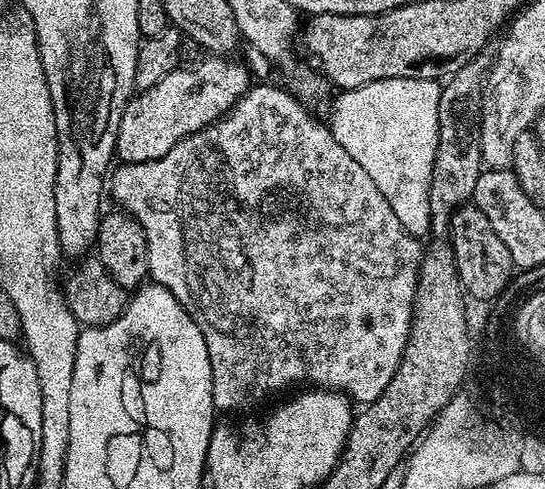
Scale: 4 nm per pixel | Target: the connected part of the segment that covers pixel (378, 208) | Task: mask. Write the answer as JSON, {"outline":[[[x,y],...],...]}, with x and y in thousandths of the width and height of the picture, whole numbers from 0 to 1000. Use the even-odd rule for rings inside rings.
{"outline":[[[495,172],[461,178],[415,235],[316,299],[301,323],[248,335],[218,333],[198,368],[200,399],[209,399],[217,415],[211,419],[222,431],[237,434],[268,474],[273,571],[308,591],[354,650],[360,667],[367,667],[367,683],[374,683],[382,732],[389,740],[393,832],[402,845],[451,834],[538,785],[626,802],[644,820],[657,824],[659,818],[659,828],[681,826],[697,814],[712,781],[719,781],[752,691],[752,654],[760,648],[760,601],[767,593],[776,493],[769,485],[750,483],[741,462],[734,462],[719,421],[712,421],[712,405],[697,397],[690,372],[675,364],[668,339],[661,339],[661,331],[653,331],[653,323],[646,323],[646,315],[639,315],[624,290],[617,290],[604,260],[596,252],[582,254],[561,223],[567,219],[538,186],[519,180],[501,180]]]}

